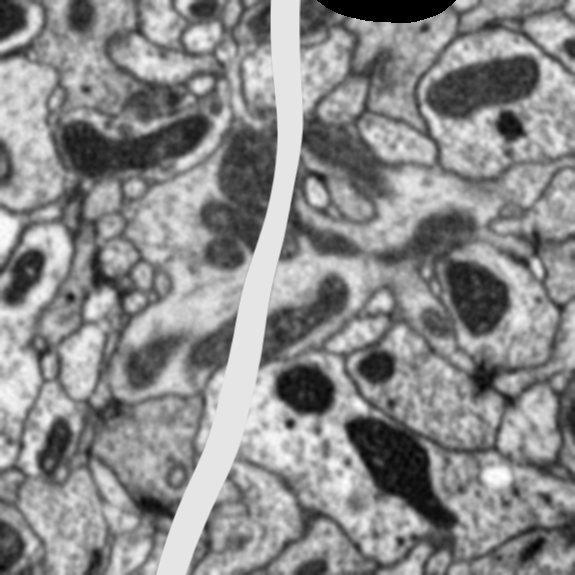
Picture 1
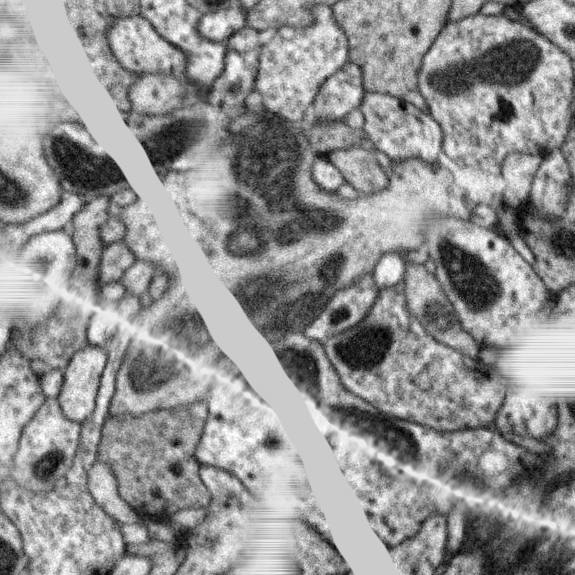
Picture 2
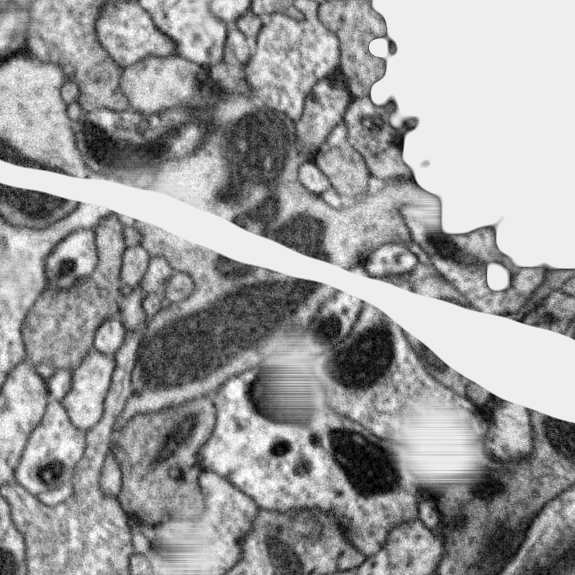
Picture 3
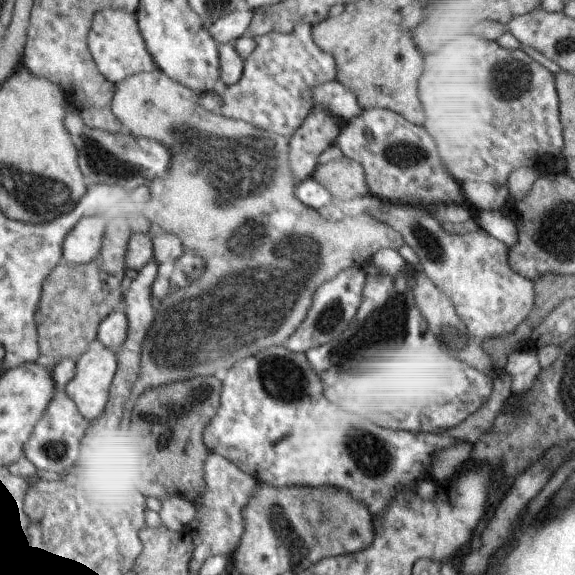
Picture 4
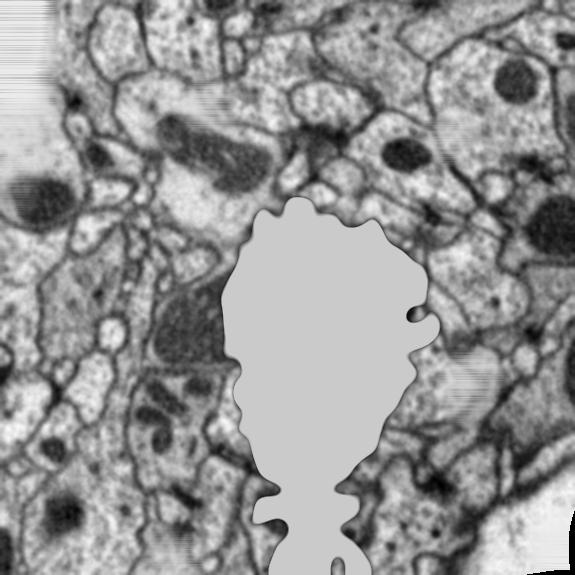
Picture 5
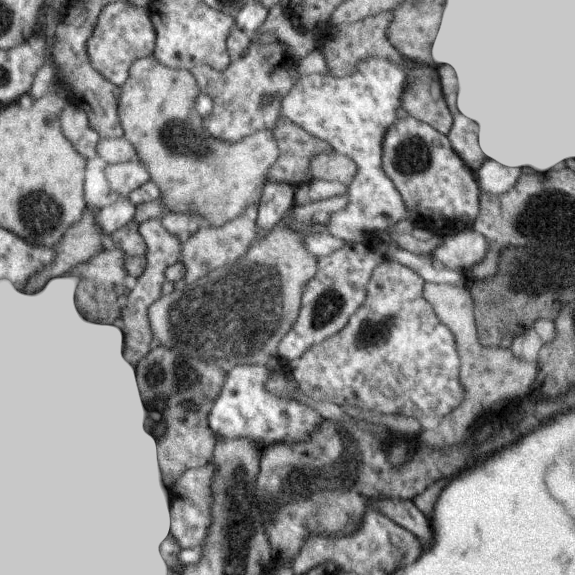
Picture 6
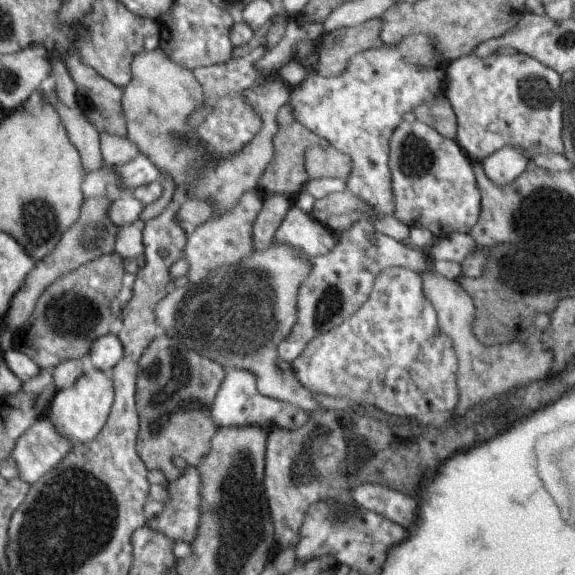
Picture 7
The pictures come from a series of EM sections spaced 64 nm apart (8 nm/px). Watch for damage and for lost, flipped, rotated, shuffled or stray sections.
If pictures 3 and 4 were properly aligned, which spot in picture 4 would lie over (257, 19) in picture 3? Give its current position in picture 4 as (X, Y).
(249, 42)

